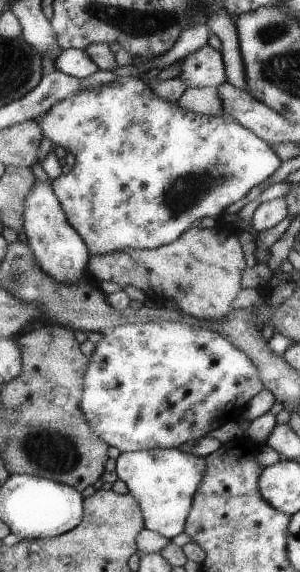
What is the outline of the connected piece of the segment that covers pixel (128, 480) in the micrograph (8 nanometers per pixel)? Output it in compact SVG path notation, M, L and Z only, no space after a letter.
M177 448L122 452L119 455L116 473L142 506L146 528L170 539L185 531L196 492L207 474L207 457Z

